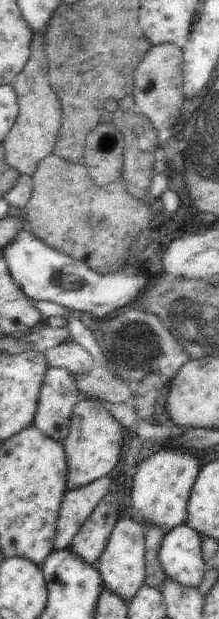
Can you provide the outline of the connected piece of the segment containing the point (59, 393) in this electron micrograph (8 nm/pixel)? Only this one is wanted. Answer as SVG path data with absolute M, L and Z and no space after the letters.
M50 367L42 382L33 426L48 438L63 442L70 433L72 412L80 399L72 372Z

